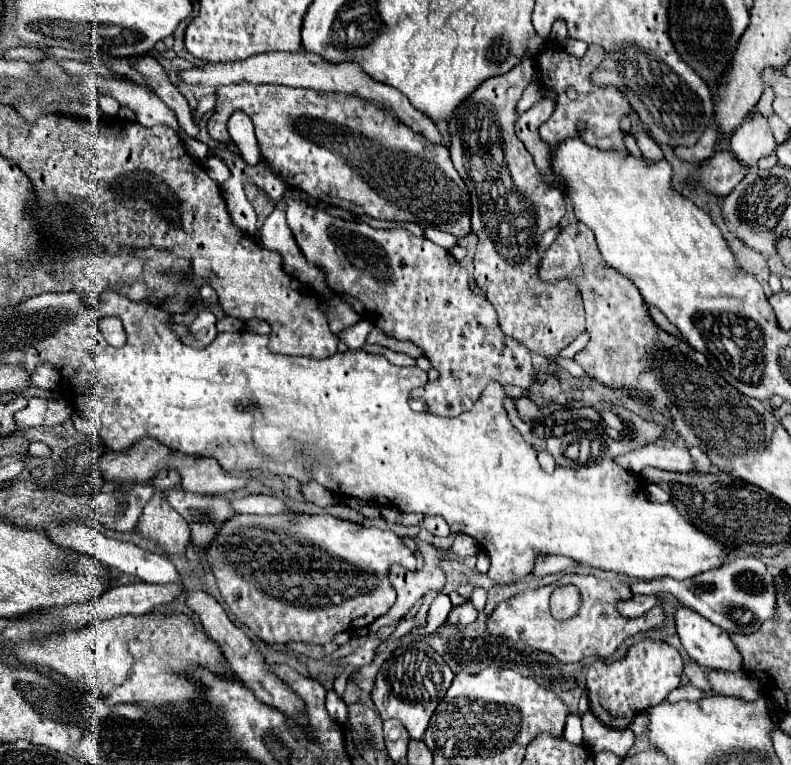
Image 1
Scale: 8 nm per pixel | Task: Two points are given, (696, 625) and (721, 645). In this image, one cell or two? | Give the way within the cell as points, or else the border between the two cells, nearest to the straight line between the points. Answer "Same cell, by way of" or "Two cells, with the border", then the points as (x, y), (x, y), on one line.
Same cell, by way of (712, 637)

